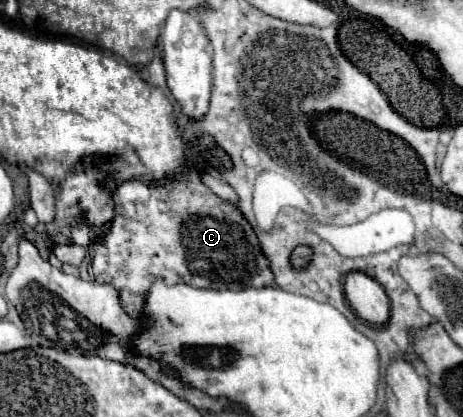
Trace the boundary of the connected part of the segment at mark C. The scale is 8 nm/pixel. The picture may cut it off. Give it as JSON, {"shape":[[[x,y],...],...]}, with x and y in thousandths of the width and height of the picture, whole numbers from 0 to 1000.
{"shape":[[[404,410],[387,434],[361,429],[339,444],[313,444],[305,434],[270,434],[244,458],[248,520],[240,525],[231,559],[197,583],[201,597],[201,659],[210,679],[240,679],[261,707],[261,731],[287,765],[317,770],[313,755],[313,712],[330,683],[330,669],[356,669],[365,679],[404,679],[430,693],[533,693],[533,688],[581,688],[590,683],[590,650],[581,621],[568,612],[564,583],[503,492],[469,472],[425,415]]]}

